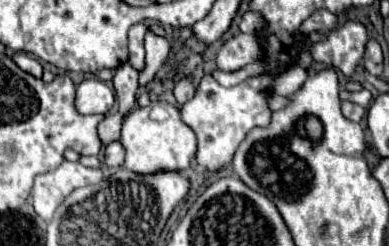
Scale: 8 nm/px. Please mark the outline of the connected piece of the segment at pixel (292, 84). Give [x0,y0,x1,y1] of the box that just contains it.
[273,65,307,97]

